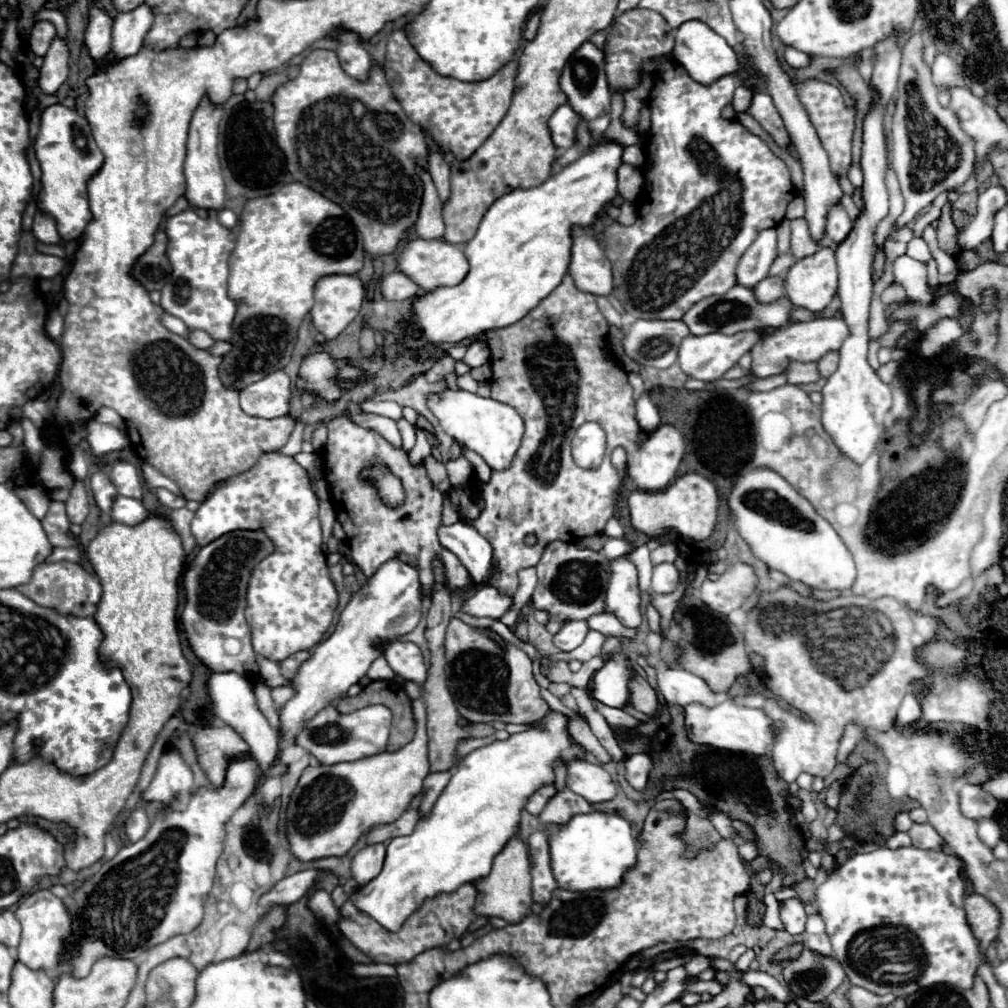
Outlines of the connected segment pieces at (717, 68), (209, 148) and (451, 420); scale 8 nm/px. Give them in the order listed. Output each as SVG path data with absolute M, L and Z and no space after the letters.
M685 21L677 27L677 33L675 33L675 47L673 47L673 59L685 67L685 71L699 83L703 85L709 85L713 81L717 81L719 77L723 75L729 75L729 73L737 73L741 69L741 63L739 63L739 57L737 53L725 43L725 39L721 35L717 35L713 29L709 29L703 21Z
M209 97L201 99L201 105L195 109L191 127L189 127L189 139L187 139L187 159L185 159L185 177L187 177L187 193L191 205L203 207L203 209L223 209L225 205L225 185L221 175L221 163L217 155L217 143L219 143L219 121L223 115L223 105L213 105Z
M445 389L439 395L431 395L429 409L435 413L445 433L449 433L453 439L461 441L465 447L479 453L491 469L509 469L521 445L521 437L525 433L525 423L513 407L499 403L495 399L479 397L475 393Z

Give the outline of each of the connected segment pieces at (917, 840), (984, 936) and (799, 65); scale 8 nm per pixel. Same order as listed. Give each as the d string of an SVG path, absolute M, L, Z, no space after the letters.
M915 823L909 829L909 837L913 839L913 845L921 847L921 849L943 847L943 837L929 823Z
M969 895L965 899L965 911L967 911L967 921L979 939L981 947L987 947L999 933L1001 925L1001 913L999 909L983 895Z
M787 47L787 49L785 49L785 61L787 61L793 69L803 69L803 67L809 67L809 63L811 63L811 59L809 59L805 53L801 53L801 51L793 49L793 47Z

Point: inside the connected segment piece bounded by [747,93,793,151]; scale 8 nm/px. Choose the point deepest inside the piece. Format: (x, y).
(762, 108)

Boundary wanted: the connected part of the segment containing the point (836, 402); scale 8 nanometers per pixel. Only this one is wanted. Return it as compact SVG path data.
M891 37L875 47L875 67L871 85L879 91L879 101L875 109L865 117L863 125L863 199L865 211L857 219L855 227L851 229L849 237L837 247L837 267L839 267L839 299L841 299L841 315L849 325L849 337L843 341L839 349L839 367L827 379L823 387L823 427L833 437L837 447L843 455L851 457L855 463L863 463L875 449L877 441L885 431L885 417L891 409L891 387L883 383L877 373L867 363L867 345L869 345L869 305L873 297L873 277L871 277L871 263L873 263L873 233L875 227L883 217L887 217L887 189L885 189L885 171L887 171L887 151L885 151L885 137L883 137L883 117L889 99L893 97L899 81L899 67L901 67L901 51L897 47L897 37Z

